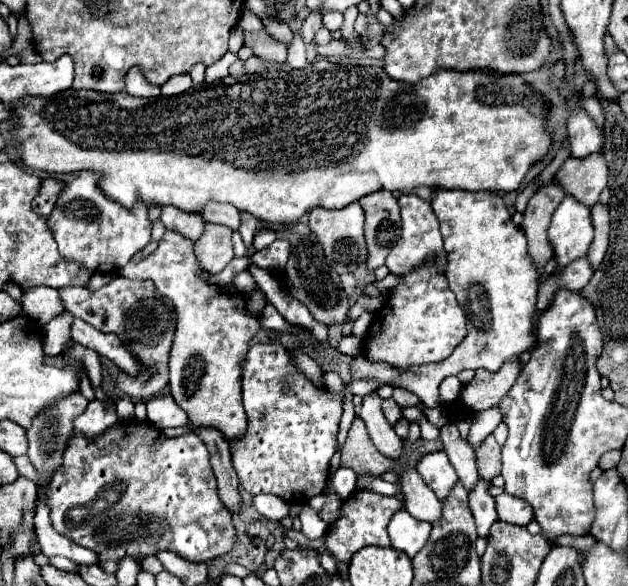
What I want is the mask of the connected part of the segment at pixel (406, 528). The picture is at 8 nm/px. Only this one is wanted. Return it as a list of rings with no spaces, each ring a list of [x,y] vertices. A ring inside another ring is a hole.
[[[405,509],[397,511],[389,521],[389,537],[391,545],[399,551],[405,551],[409,557],[415,557],[421,547],[427,543],[431,533],[431,525],[425,521],[413,519]]]

